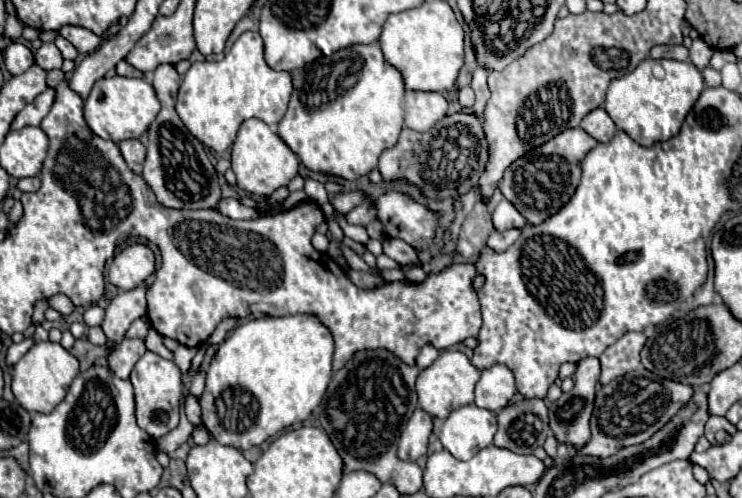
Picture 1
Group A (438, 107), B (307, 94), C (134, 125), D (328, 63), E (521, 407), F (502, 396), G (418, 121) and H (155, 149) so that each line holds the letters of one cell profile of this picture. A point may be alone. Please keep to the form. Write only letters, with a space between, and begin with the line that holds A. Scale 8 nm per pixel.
A G
B D
C
E
F
H

